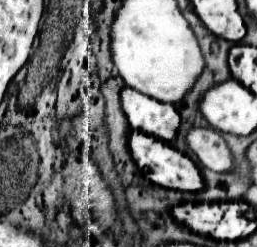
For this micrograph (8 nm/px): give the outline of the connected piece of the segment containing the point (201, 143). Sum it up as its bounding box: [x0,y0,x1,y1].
[185,127,233,171]

